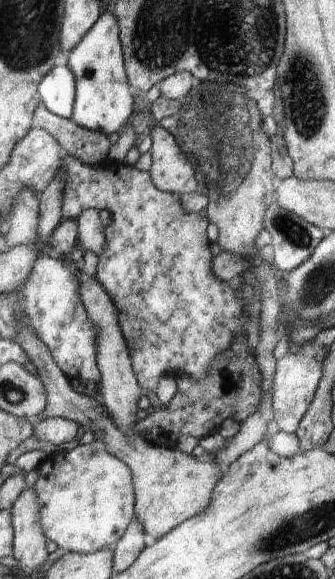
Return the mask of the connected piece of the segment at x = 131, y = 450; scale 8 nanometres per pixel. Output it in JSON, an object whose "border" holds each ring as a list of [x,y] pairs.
{"border":[[[20,329],[17,344],[25,352],[28,360],[35,364],[43,384],[46,385],[48,403],[38,420],[47,417],[65,417],[76,422],[82,430],[91,428],[95,436],[102,440],[107,452],[130,467],[130,471],[134,473],[136,519],[147,534],[156,539],[161,538],[210,506],[214,486],[221,472],[213,460],[208,456],[199,459],[177,448],[158,446],[144,436],[128,437],[94,397],[77,393],[73,382],[62,373],[49,349],[30,329]]]}

